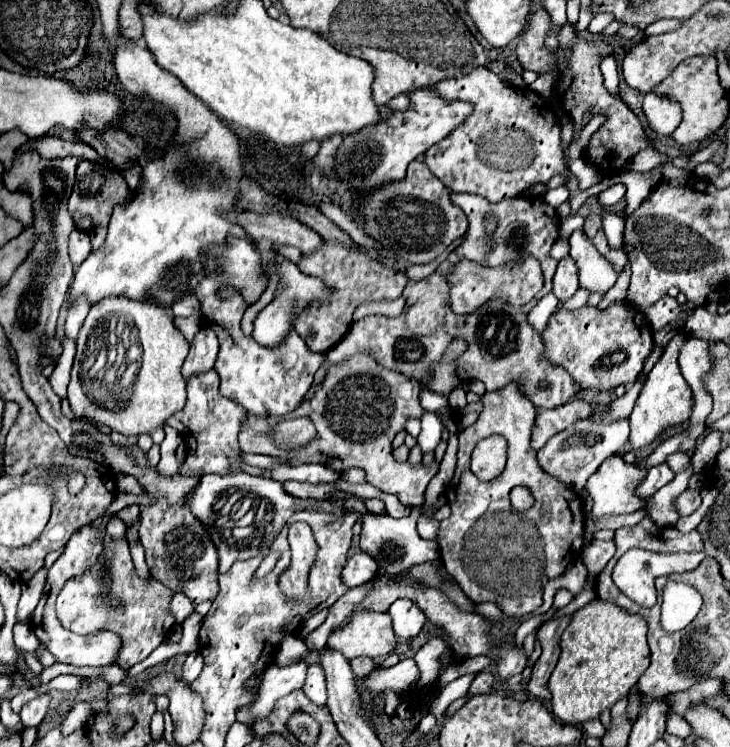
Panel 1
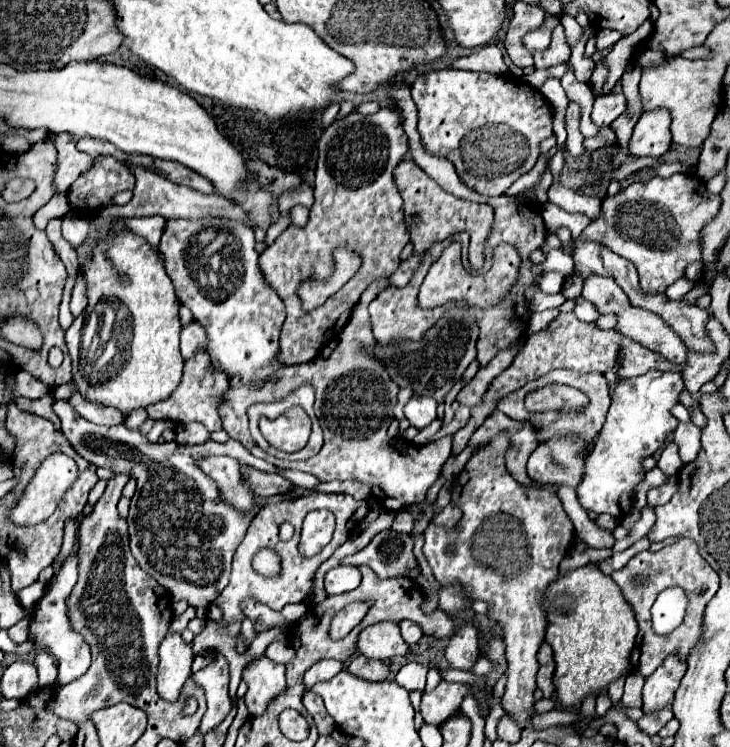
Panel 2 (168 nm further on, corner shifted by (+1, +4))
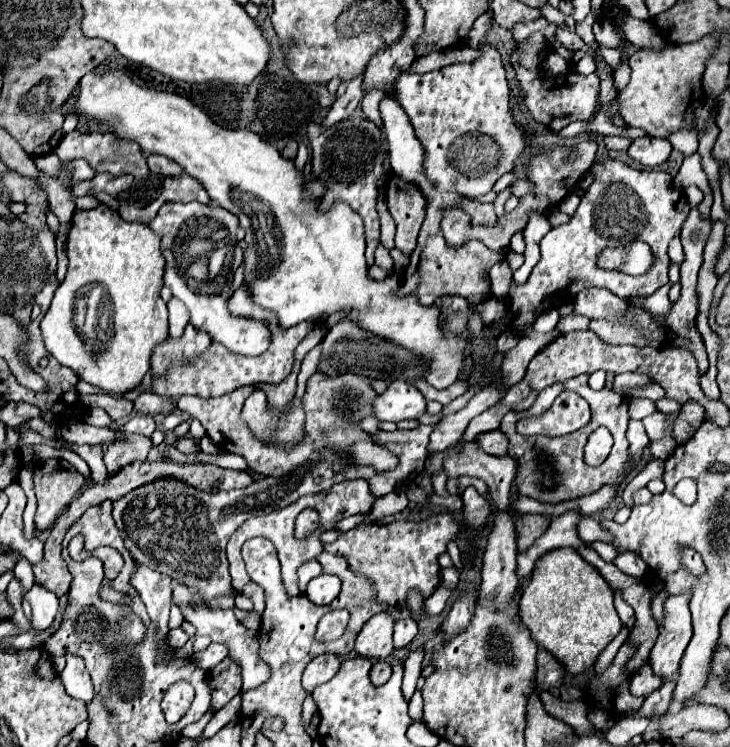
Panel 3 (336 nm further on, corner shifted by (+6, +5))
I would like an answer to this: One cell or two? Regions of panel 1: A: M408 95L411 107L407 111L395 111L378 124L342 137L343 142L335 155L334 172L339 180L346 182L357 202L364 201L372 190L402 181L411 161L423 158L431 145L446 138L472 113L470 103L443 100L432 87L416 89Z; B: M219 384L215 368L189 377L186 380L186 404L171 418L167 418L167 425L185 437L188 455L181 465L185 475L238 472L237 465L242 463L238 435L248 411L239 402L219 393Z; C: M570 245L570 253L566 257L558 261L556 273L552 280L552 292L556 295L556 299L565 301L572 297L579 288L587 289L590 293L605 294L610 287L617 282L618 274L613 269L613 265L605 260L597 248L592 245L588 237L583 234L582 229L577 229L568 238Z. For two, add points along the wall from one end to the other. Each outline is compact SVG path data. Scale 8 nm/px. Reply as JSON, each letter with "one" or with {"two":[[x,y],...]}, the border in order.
{"A":"one","B":"one","C":{"two":[[568,253],[574,261],[577,270],[579,287]]}}

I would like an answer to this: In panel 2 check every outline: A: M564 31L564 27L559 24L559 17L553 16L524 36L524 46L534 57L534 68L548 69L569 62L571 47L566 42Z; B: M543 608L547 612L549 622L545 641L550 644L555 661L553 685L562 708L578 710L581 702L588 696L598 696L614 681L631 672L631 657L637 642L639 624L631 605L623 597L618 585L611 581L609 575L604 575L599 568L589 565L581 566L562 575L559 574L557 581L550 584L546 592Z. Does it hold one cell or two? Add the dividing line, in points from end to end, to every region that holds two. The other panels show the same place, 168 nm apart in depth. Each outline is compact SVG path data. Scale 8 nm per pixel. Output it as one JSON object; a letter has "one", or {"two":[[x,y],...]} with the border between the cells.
{"A":{"two":[[559,24],[550,32],[548,44],[544,48],[536,50],[533,54]]},"B":"one"}

